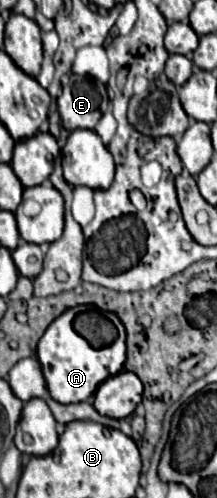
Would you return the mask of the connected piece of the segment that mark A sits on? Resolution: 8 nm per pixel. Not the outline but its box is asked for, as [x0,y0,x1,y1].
[38,305,126,405]

